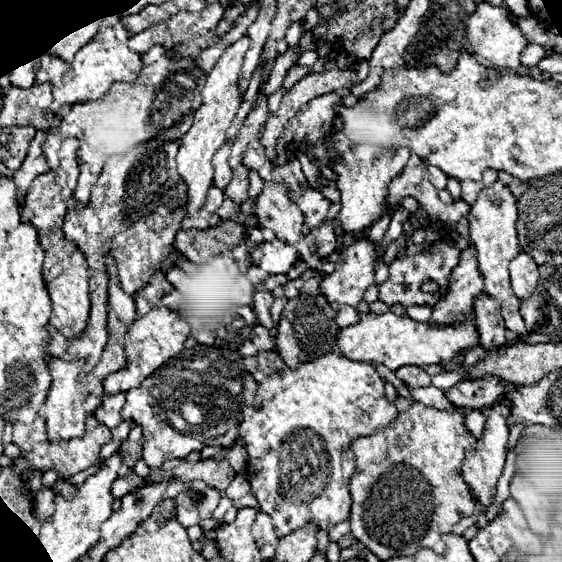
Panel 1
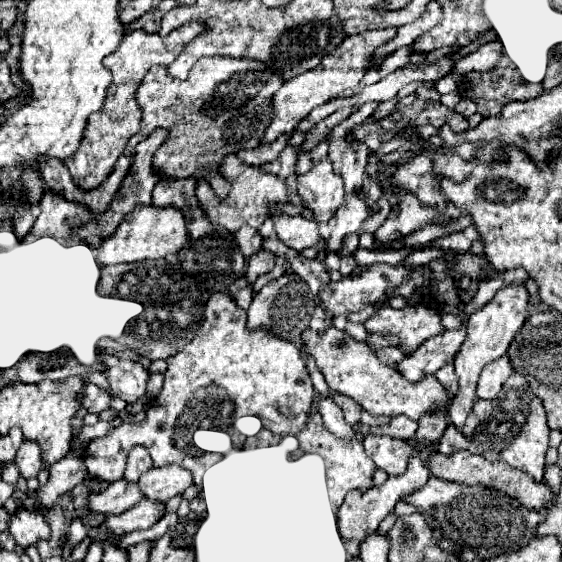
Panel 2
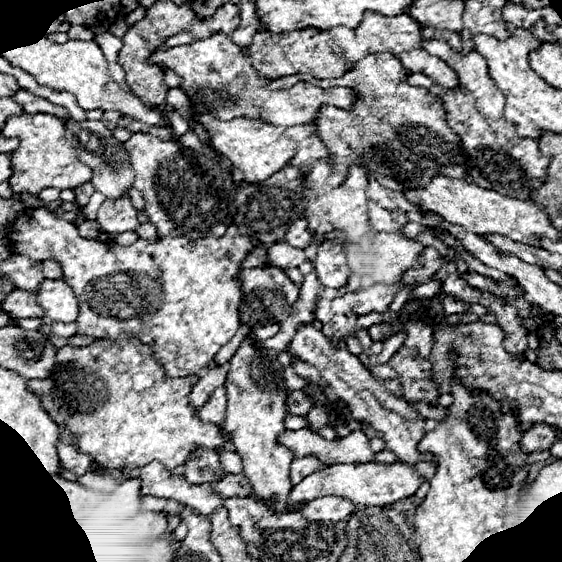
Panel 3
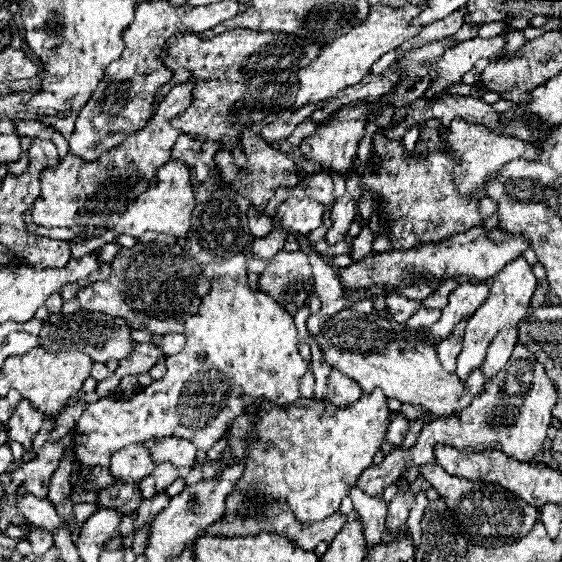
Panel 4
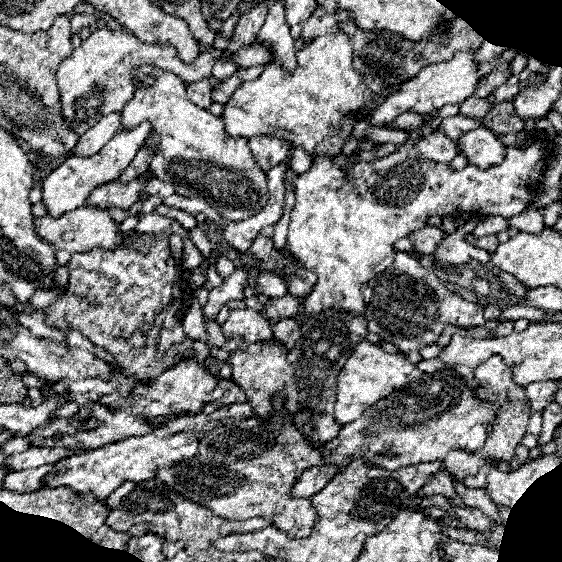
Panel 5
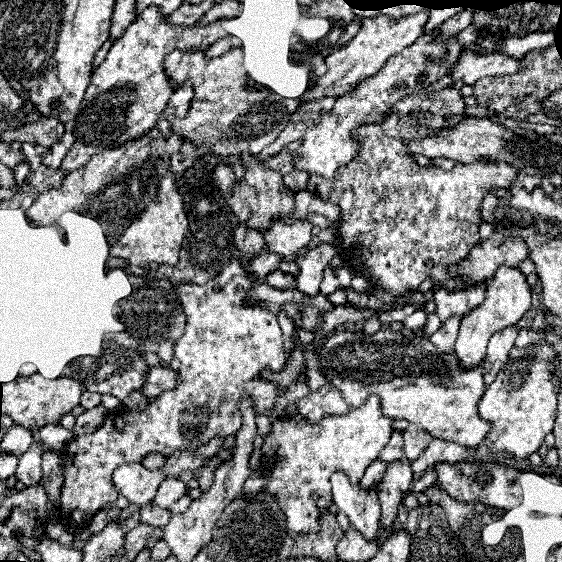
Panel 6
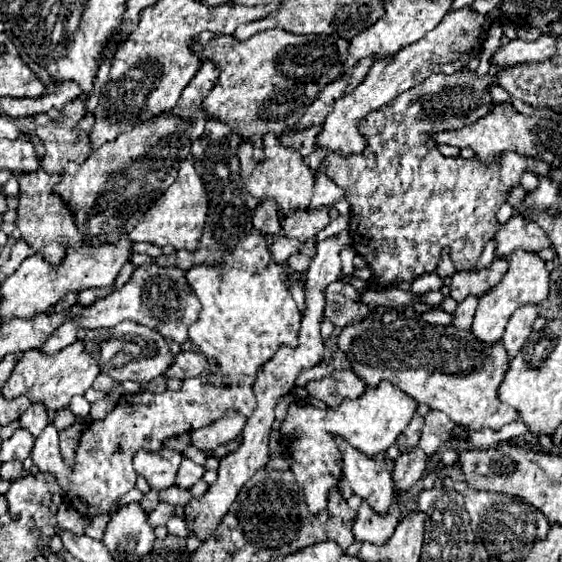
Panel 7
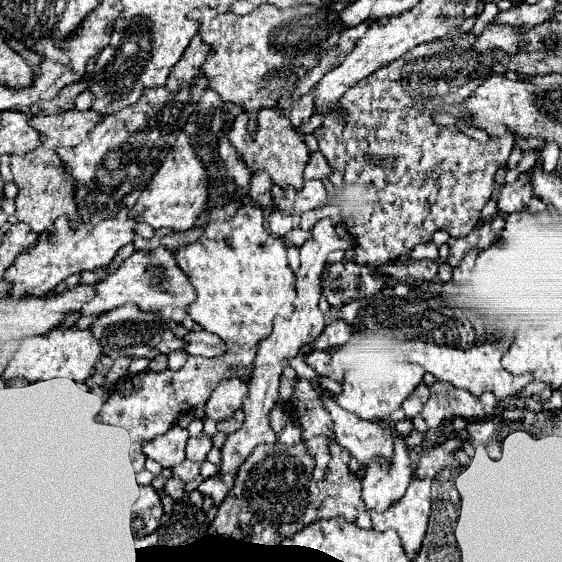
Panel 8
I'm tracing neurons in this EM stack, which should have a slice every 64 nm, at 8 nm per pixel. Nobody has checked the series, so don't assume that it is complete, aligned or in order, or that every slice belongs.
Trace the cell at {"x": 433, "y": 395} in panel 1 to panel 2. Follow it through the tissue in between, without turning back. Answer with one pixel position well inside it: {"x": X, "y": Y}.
{"x": 333, "y": 418}

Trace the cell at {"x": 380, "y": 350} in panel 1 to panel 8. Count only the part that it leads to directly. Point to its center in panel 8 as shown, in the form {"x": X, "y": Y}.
{"x": 456, "y": 339}

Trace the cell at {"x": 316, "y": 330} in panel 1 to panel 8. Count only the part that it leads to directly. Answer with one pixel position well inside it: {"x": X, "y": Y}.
{"x": 296, "y": 237}

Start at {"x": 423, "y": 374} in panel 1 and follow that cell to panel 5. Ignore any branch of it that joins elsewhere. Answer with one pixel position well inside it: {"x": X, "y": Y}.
{"x": 268, "y": 152}

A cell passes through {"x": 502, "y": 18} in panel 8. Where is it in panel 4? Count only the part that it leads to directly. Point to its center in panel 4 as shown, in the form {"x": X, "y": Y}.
{"x": 453, "y": 66}

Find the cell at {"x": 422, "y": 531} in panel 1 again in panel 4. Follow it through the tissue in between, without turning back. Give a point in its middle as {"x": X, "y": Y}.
{"x": 309, "y": 453}

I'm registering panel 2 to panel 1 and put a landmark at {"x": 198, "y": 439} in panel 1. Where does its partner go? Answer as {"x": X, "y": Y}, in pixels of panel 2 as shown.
{"x": 129, "y": 344}

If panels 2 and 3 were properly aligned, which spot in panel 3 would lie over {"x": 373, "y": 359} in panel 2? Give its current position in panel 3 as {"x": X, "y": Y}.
{"x": 268, "y": 401}

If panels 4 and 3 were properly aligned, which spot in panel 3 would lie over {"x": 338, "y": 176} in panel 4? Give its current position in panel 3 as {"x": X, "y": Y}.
{"x": 386, "y": 273}

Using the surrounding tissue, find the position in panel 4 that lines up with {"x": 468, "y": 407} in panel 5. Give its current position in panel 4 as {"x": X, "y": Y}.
{"x": 65, "y": 209}

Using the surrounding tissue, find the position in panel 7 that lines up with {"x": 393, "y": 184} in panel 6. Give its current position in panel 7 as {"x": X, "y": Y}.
{"x": 410, "y": 172}

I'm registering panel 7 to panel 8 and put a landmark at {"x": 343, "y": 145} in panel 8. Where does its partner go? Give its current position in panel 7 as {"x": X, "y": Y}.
{"x": 352, "y": 171}

